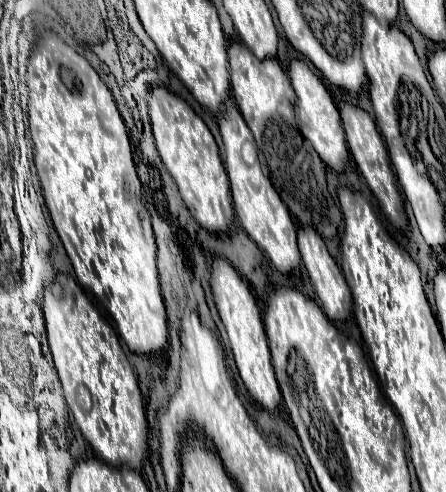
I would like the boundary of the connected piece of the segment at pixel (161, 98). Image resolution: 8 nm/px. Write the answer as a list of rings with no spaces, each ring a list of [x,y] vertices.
[[[159,85],[151,91],[149,117],[157,151],[163,159],[163,165],[175,179],[187,209],[207,231],[225,231],[233,221],[233,199],[229,191],[229,177],[209,127],[187,101],[171,93],[165,85]]]

